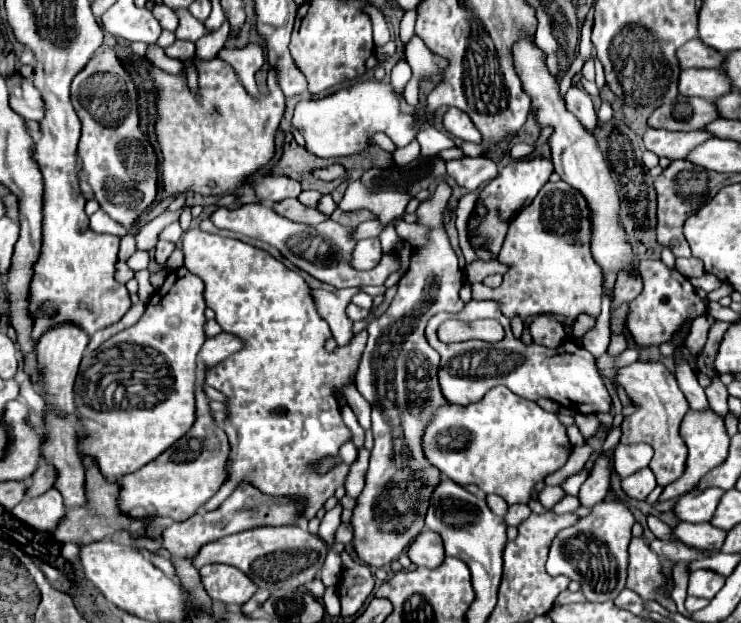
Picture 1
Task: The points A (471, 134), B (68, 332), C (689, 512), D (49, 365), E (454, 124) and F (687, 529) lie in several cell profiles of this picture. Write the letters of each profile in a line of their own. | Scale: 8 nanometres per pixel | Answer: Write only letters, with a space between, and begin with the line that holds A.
A E
B D
C
F

